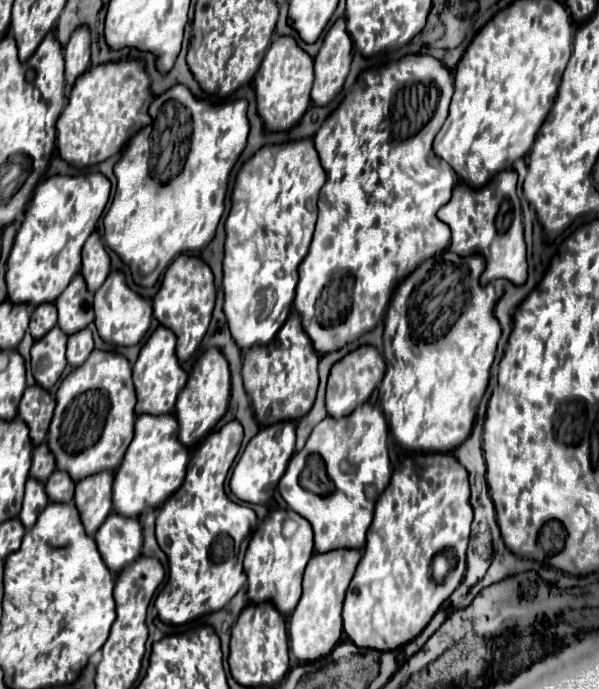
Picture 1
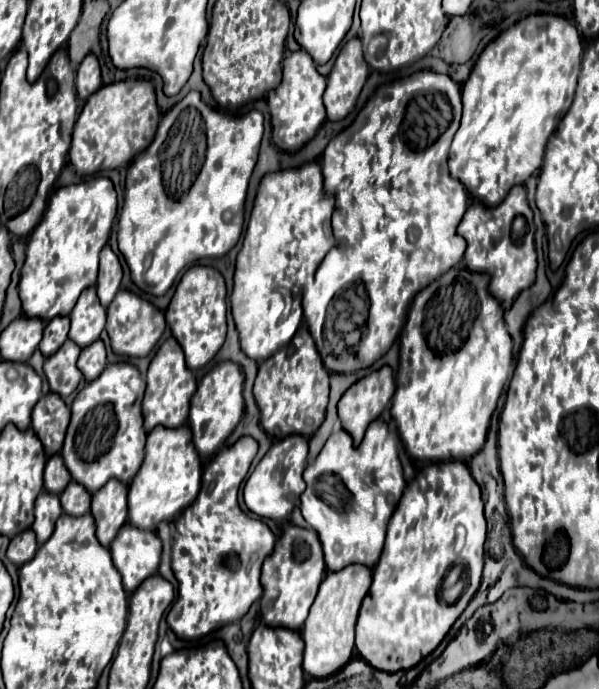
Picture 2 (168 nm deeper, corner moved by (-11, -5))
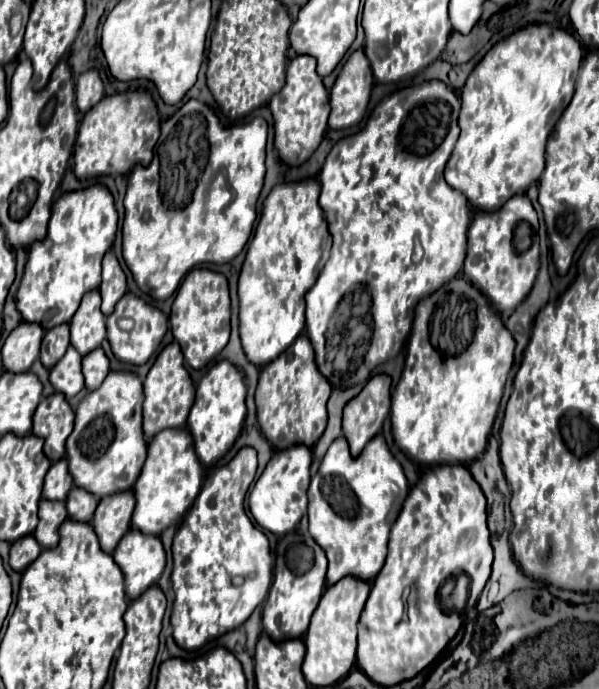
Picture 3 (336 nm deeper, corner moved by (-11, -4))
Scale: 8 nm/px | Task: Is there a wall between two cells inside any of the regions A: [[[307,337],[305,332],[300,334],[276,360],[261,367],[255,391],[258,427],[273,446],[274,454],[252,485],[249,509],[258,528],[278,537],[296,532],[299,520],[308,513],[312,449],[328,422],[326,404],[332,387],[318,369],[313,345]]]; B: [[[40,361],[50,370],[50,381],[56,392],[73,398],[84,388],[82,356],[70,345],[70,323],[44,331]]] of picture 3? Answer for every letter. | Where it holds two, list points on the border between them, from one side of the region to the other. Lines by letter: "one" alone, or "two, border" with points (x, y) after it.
A: two, border (311, 449), (306, 445), (298, 444), (274, 451)
B: two, border (70, 345), (60, 358), (50, 370)

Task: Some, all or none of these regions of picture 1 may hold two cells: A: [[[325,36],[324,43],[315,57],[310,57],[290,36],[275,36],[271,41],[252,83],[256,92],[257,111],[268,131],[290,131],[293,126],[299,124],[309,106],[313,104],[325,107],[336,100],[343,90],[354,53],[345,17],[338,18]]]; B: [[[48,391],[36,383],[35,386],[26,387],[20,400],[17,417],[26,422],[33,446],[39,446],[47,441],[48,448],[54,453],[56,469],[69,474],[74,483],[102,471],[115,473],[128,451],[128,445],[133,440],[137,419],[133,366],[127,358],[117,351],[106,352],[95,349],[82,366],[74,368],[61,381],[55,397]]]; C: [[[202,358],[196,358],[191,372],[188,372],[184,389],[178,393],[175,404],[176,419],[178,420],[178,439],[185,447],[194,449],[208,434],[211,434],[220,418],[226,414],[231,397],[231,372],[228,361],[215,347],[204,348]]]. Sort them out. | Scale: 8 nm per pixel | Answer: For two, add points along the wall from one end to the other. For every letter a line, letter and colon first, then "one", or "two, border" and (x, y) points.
A: two, border (313, 57), (314, 78), (310, 91), (310, 101), (312, 103)
B: two, border (55, 397), (54, 411), (46, 435), (47, 440)
C: one

